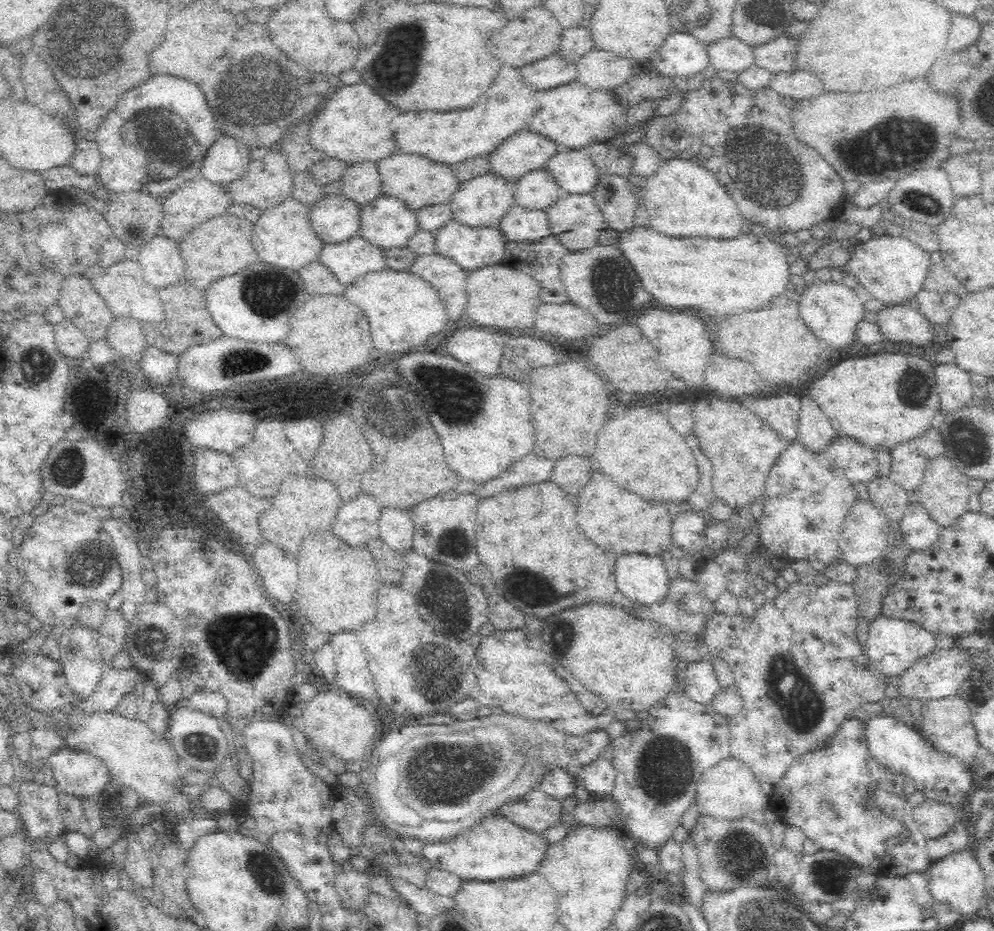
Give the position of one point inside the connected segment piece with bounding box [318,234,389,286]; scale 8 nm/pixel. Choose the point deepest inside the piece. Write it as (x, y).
(353, 258)

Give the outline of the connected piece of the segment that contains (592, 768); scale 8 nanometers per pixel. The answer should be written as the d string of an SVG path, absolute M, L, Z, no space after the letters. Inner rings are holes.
M600 756L578 766L574 777L591 795L612 793L615 786L615 768L608 759Z

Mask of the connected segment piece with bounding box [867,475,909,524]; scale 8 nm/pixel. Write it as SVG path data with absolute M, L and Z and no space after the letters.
M884 475L870 480L867 486L870 490L869 500L884 510L890 523L899 524L900 516L904 514L904 508L908 504L907 493L897 483L888 480L888 476Z

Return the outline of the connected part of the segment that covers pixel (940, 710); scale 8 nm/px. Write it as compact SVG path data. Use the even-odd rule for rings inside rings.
M956 694L942 698L930 698L924 701L921 708L922 721L917 723L920 732L938 750L948 751L961 758L963 763L970 767L978 750L975 728L971 719L971 712L966 701Z

